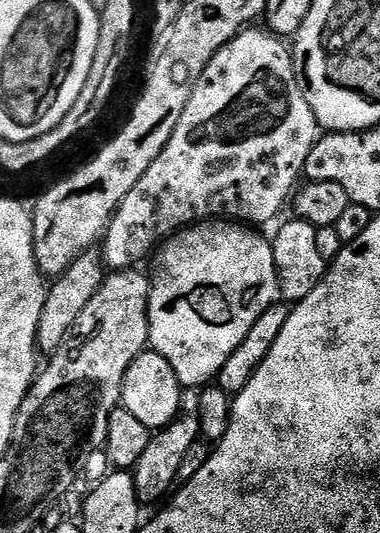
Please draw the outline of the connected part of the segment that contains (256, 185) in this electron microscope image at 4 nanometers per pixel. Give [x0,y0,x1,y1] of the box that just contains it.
[102,28,318,271]

